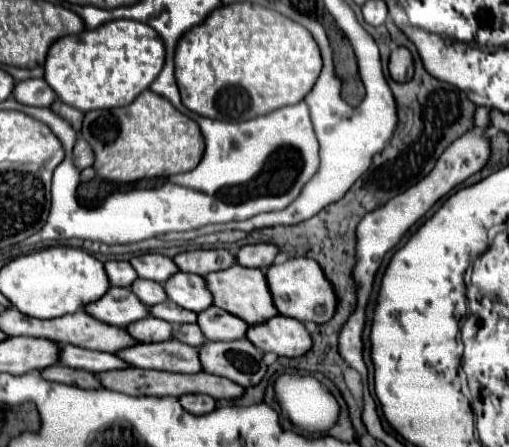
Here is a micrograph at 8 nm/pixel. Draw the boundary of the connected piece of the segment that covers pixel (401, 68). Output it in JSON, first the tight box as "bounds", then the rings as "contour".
{"bounds":[388,48,414,82],"contour":[[[398,48],[390,54],[390,64],[388,64],[388,72],[390,72],[390,78],[394,82],[408,82],[410,80],[410,68],[414,72],[414,66],[412,66],[412,54],[406,50],[406,48]]]}

